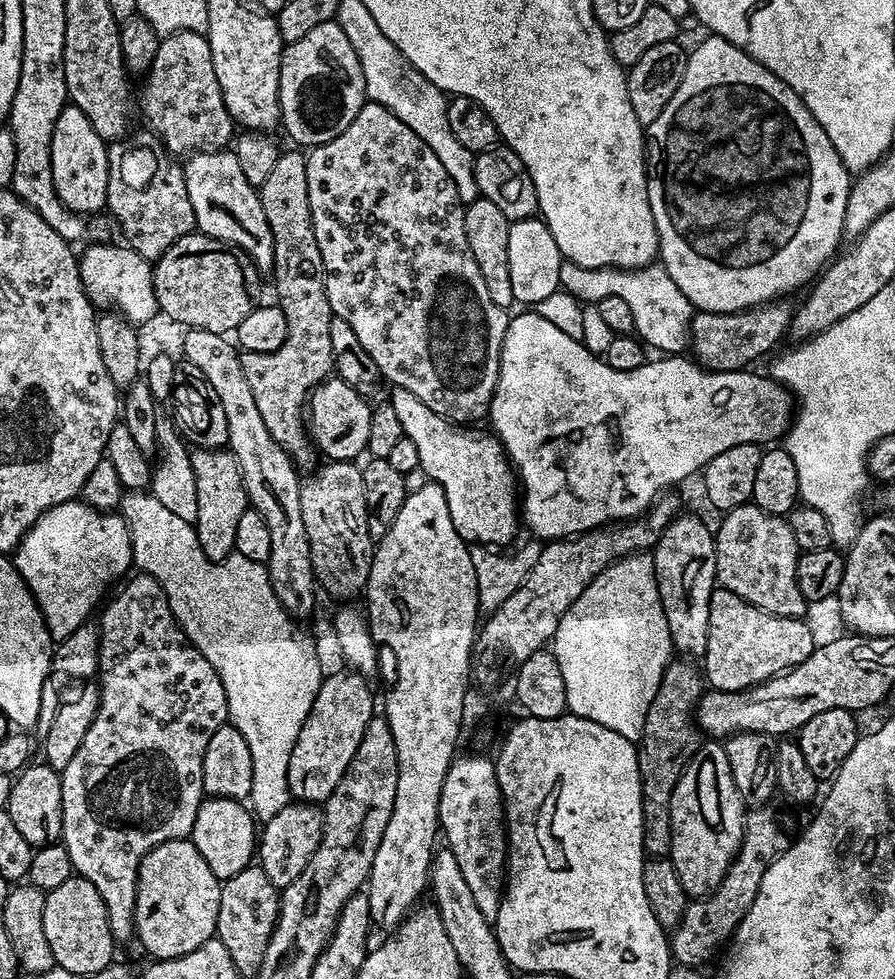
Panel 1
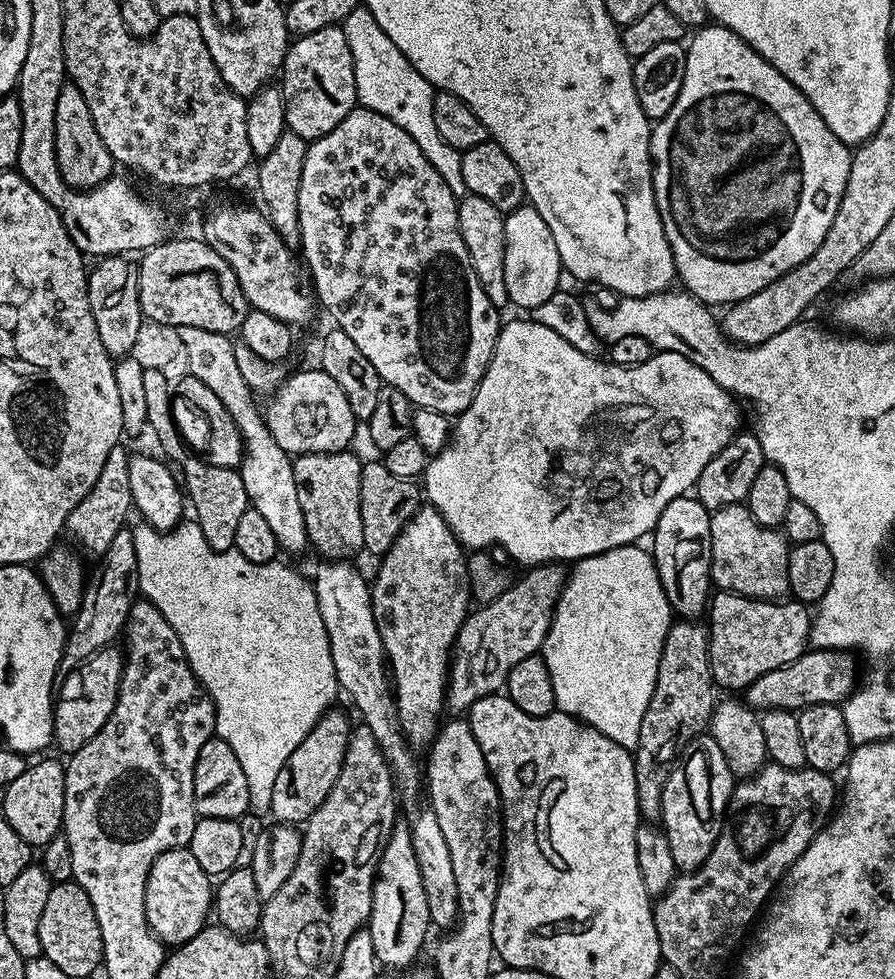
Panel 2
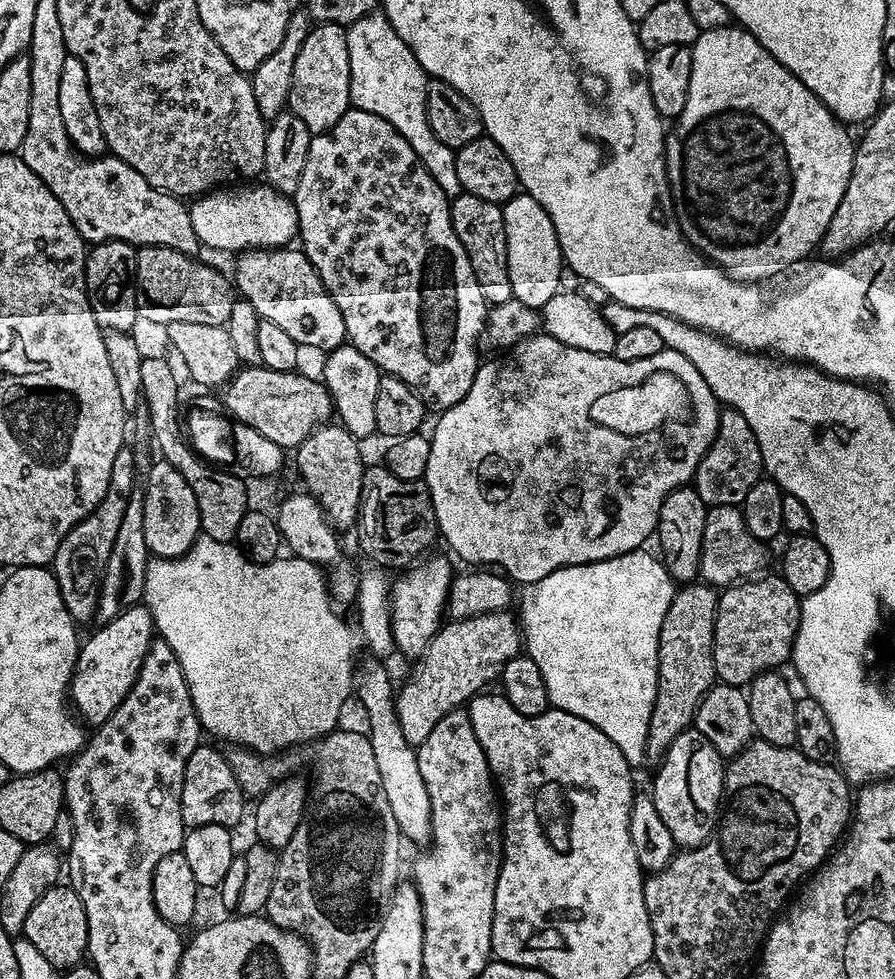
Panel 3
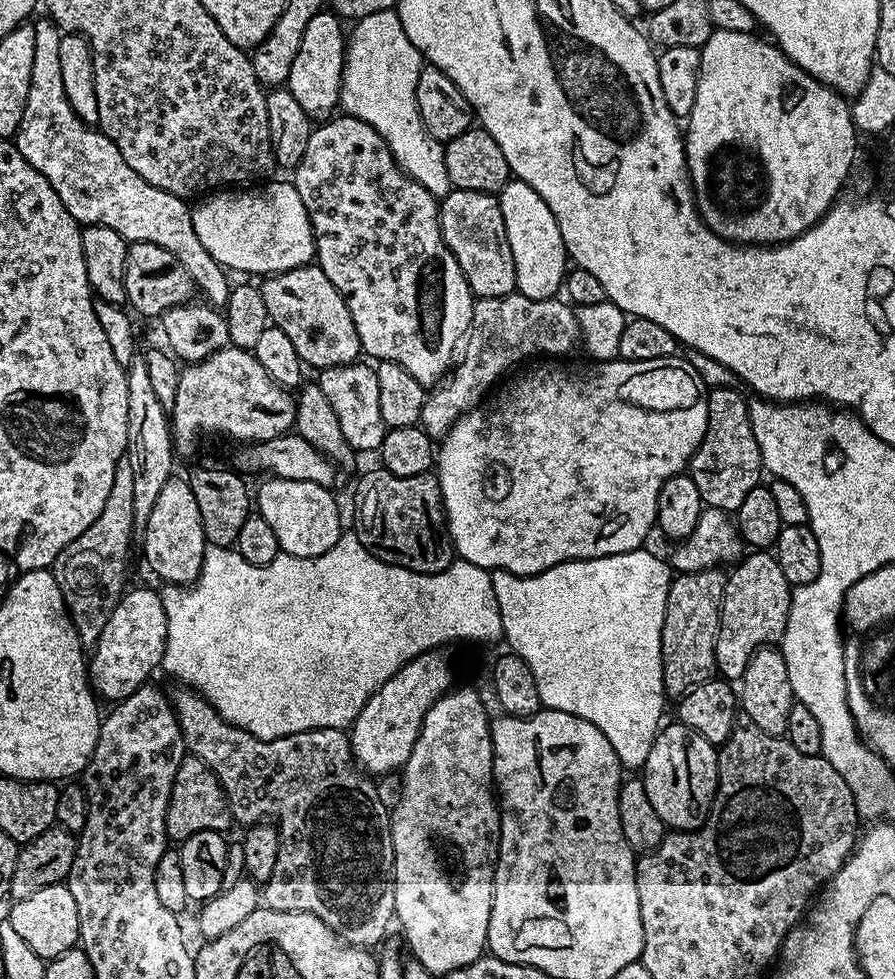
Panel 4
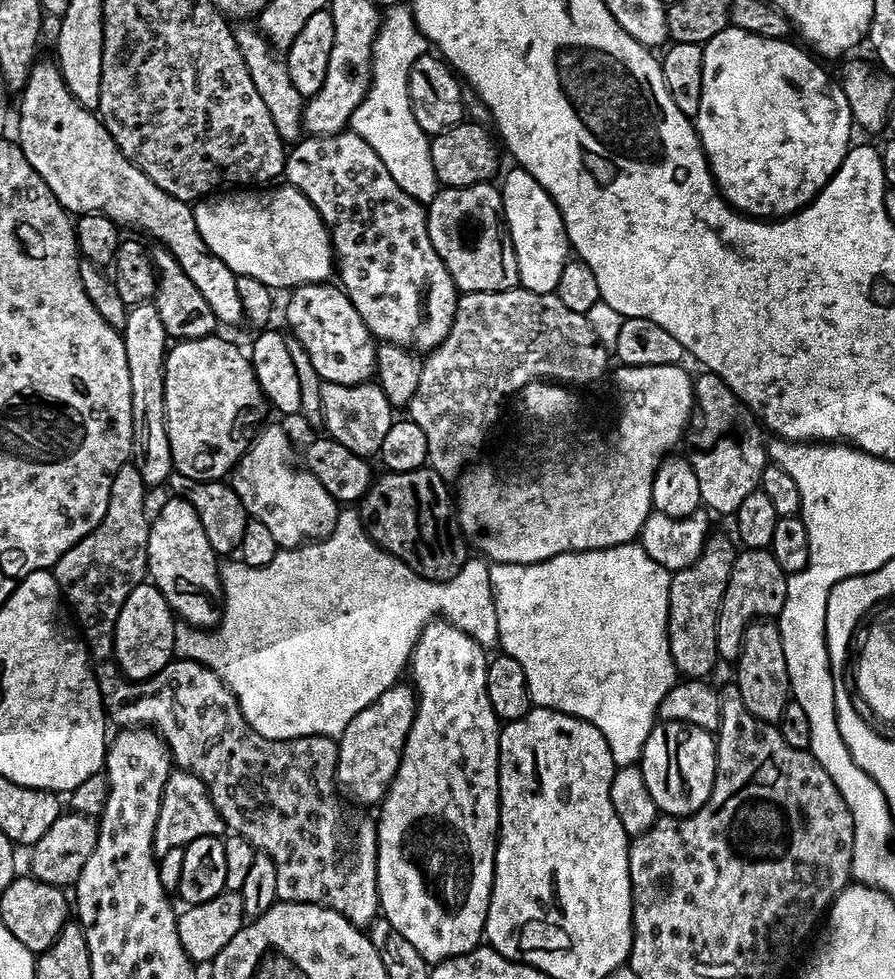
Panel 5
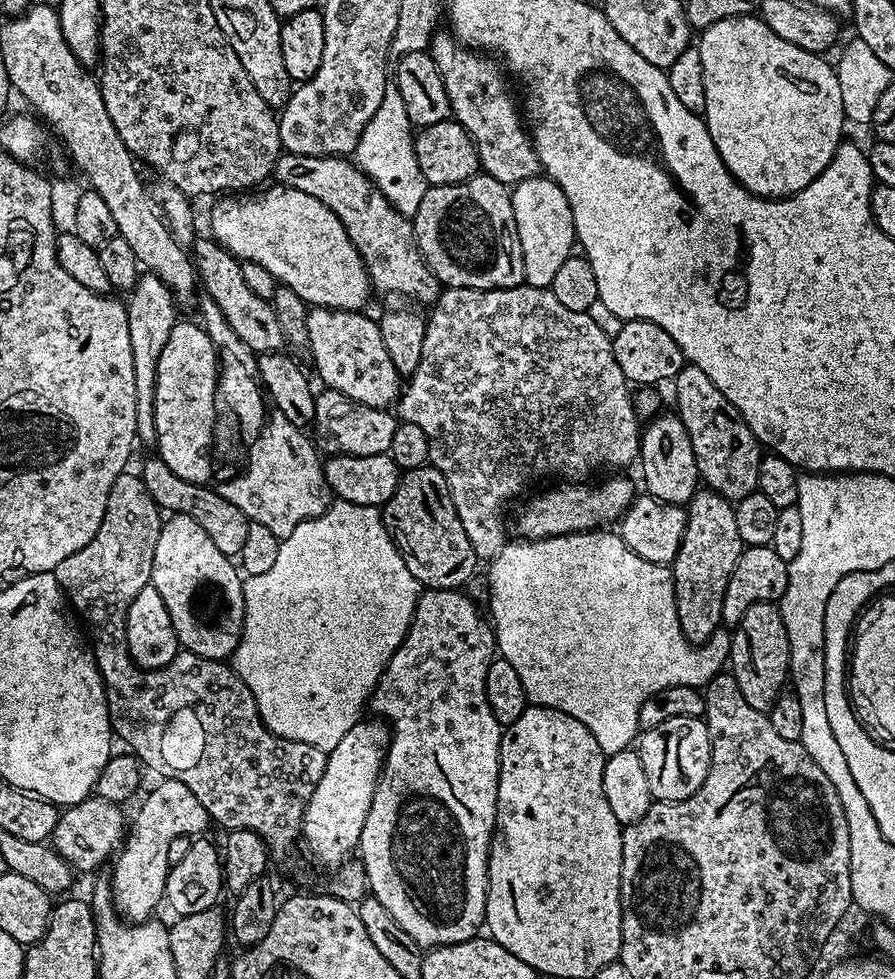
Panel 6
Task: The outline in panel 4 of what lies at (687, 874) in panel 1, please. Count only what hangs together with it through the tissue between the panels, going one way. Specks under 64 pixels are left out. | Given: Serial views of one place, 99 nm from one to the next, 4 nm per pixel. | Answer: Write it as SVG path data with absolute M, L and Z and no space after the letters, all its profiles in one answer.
M672 722L669 728L668 725L661 727L656 733L656 741L650 750L650 758L646 758L642 769L642 779L646 786L646 798L650 798L654 810L658 810L658 818L662 818L662 822L669 829L695 832L706 822L708 812L712 808L712 799L716 797L716 780L720 777L716 769L717 759L717 745L702 738L702 734L690 730L690 726Z

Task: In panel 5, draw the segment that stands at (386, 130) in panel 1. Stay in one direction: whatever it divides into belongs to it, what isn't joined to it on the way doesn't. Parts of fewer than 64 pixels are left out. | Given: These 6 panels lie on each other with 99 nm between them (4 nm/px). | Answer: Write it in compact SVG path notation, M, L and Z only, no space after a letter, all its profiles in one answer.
M351 130L297 140L286 152L286 180L310 201L328 227L338 276L340 272L339 287L354 302L354 310L362 314L362 322L366 322L373 338L385 344L400 344L417 354L427 354L438 347L454 322L458 289L450 278L450 270L438 258L434 242L430 242L425 205L410 198L390 178L382 158Z

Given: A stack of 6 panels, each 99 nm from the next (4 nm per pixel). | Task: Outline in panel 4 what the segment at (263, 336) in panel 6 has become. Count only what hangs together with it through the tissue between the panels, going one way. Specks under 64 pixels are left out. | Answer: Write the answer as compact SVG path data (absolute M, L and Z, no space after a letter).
M51 19L34 24L34 71L30 77L30 98L26 101L26 114L22 114L22 126L15 134L14 143L34 166L54 186L62 206L76 219L77 224L87 226L101 224L118 230L129 242L145 240L162 246L176 256L176 263L192 275L197 289L205 292L207 303L224 306L228 303L229 273L202 246L198 234L194 234L192 208L181 197L146 183L126 166L126 158L110 142L110 138L86 123L70 106L66 98L66 86L62 86L61 31Z

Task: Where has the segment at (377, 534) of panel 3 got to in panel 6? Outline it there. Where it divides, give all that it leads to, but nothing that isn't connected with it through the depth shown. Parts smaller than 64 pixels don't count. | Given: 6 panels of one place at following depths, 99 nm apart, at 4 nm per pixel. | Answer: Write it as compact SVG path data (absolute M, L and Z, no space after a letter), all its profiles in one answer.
M437 468L407 469L392 497L382 506L382 515L384 529L401 552L406 570L410 570L425 589L460 590L473 579L471 576L478 567L474 546L470 546L470 538L466 538L466 530L462 530L462 518L458 518L458 510L454 510L454 498L450 498L446 478L442 478Z

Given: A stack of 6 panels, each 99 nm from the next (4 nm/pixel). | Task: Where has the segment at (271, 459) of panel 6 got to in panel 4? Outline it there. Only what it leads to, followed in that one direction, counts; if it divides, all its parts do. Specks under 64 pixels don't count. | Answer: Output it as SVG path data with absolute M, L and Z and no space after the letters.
M268 478L264 482L257 492L255 489L254 508L274 530L274 538L278 538L283 555L314 558L326 554L326 550L340 540L340 508L329 489L306 481Z

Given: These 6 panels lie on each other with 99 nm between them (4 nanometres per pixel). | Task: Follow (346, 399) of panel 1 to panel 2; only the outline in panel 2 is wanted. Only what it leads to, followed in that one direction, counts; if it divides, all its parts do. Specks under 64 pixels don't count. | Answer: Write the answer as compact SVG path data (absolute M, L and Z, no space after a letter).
M319 367L293 376L291 373L269 400L268 408L266 404L262 412L264 421L274 442L286 453L305 456L307 452L343 452L356 436L358 421L350 402L346 402L346 394L342 394L342 386Z

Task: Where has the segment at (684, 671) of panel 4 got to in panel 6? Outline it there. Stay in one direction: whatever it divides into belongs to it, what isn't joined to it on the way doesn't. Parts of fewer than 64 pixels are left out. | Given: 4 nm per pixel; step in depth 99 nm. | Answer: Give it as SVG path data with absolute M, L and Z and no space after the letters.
M698 490L688 501L686 511L688 513L686 530L680 539L678 554L672 559L670 567L678 610L678 626L691 644L700 646L711 641L716 627L721 627L724 618L722 602L726 598L726 586L730 582L730 574L734 574L734 566L746 545L742 542L742 538L738 538L738 525L734 522L736 510L733 501L722 498L717 492L711 490Z

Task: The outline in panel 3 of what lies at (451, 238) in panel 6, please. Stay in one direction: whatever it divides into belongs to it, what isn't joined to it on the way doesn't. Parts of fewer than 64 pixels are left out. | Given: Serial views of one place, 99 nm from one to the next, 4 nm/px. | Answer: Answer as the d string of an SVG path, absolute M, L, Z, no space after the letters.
M461 191L460 195L451 201L451 206L454 234L458 234L458 242L462 242L470 258L470 266L478 278L478 286L482 286L482 298L489 306L511 300L512 287L503 207L494 202L486 202L486 198L478 198L466 191Z

